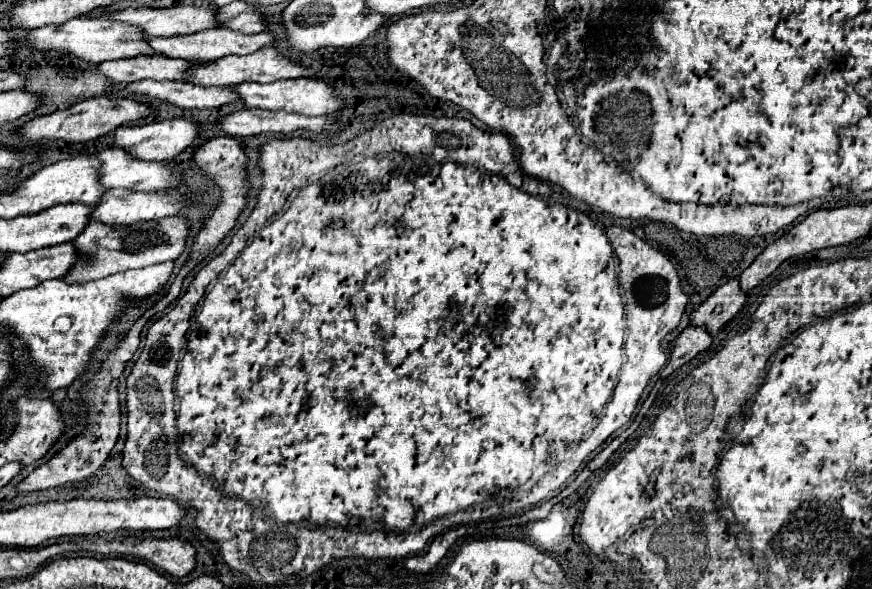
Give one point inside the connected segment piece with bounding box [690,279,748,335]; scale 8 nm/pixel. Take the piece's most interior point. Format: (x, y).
(726, 301)

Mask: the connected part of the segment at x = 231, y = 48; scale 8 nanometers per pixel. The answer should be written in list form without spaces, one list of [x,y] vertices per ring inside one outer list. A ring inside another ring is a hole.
[[[208,29],[188,37],[148,37],[148,43],[166,57],[200,57],[200,61],[216,61],[226,55],[248,55],[266,45],[272,45],[276,39],[272,33],[244,35],[232,29]]]

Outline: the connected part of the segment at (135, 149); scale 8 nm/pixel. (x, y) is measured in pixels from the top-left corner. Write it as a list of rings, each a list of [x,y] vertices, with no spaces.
[[[170,119],[140,127],[120,127],[114,143],[140,159],[174,159],[188,149],[202,129],[192,119]]]

